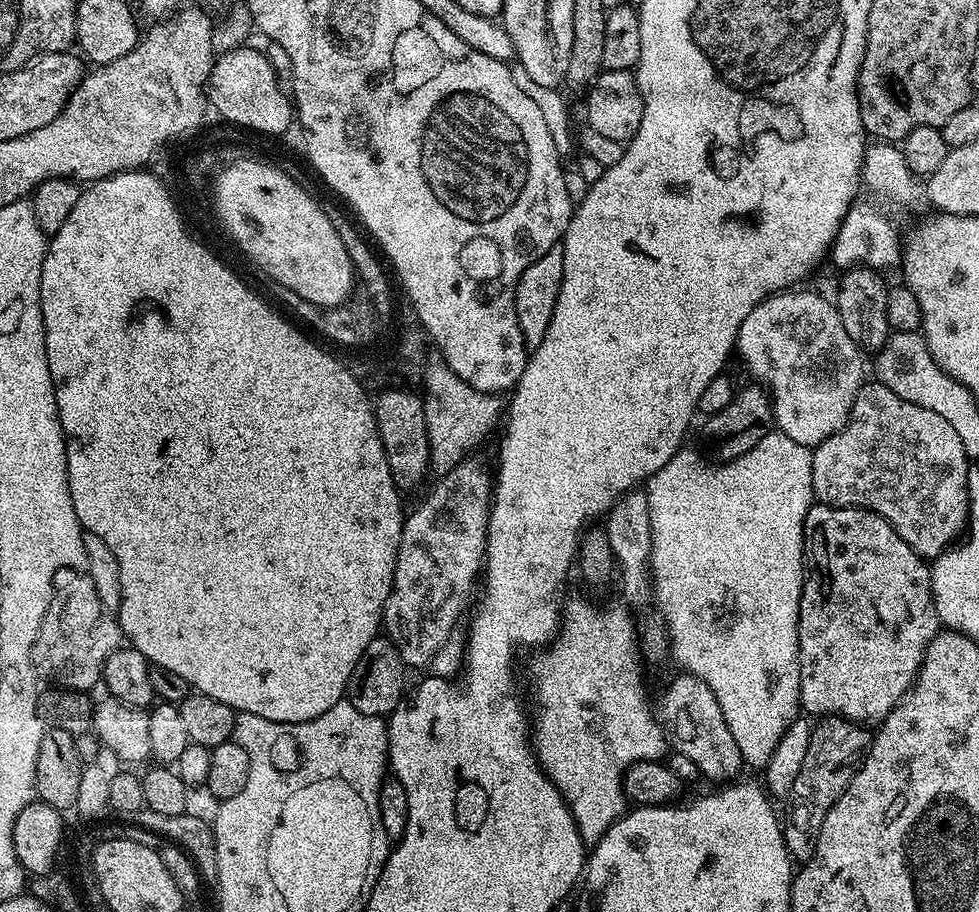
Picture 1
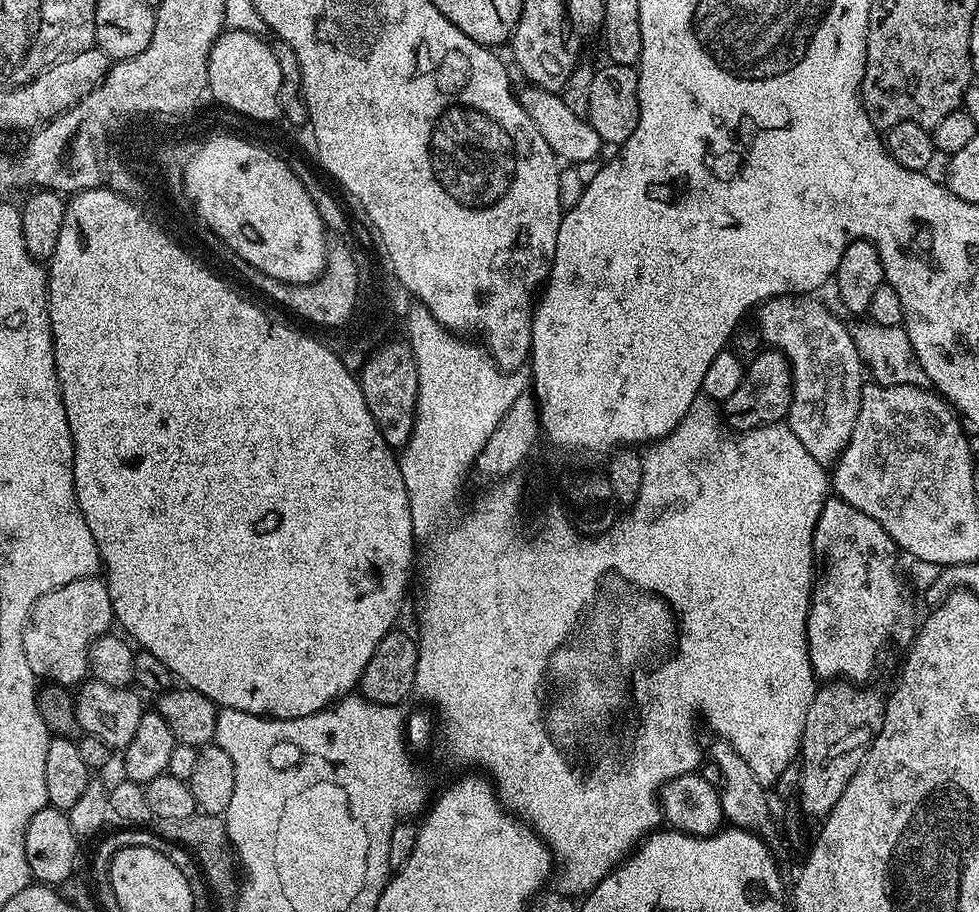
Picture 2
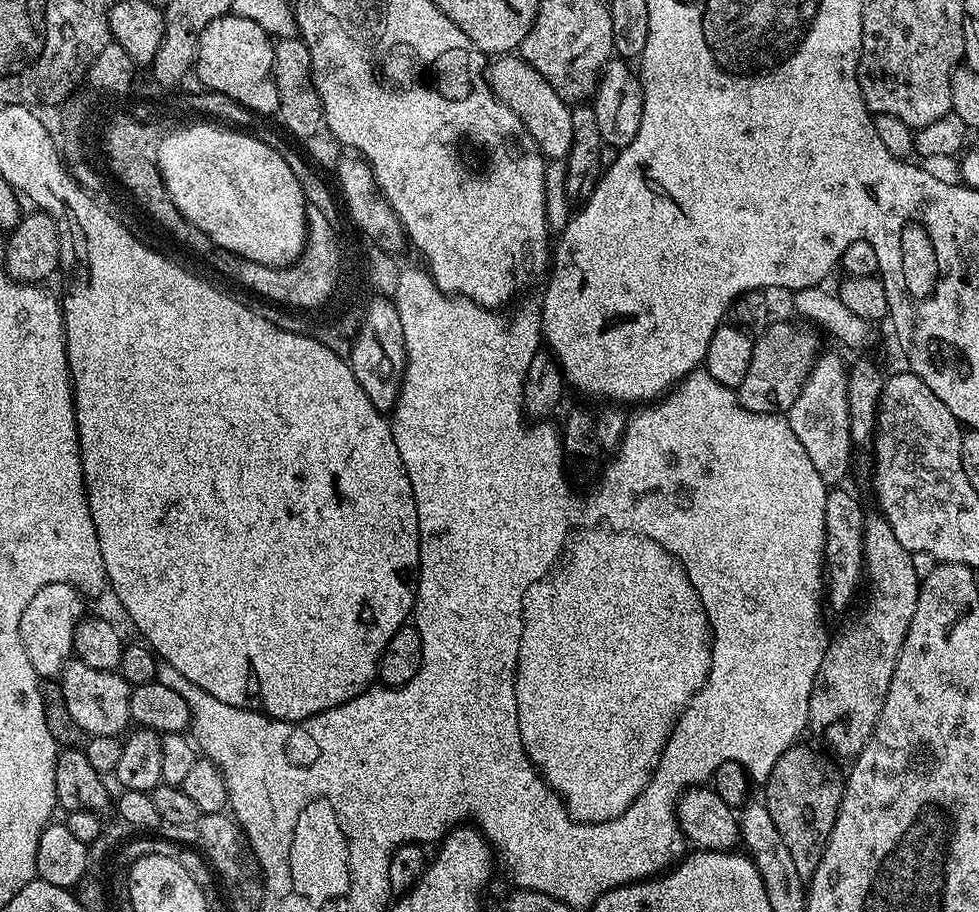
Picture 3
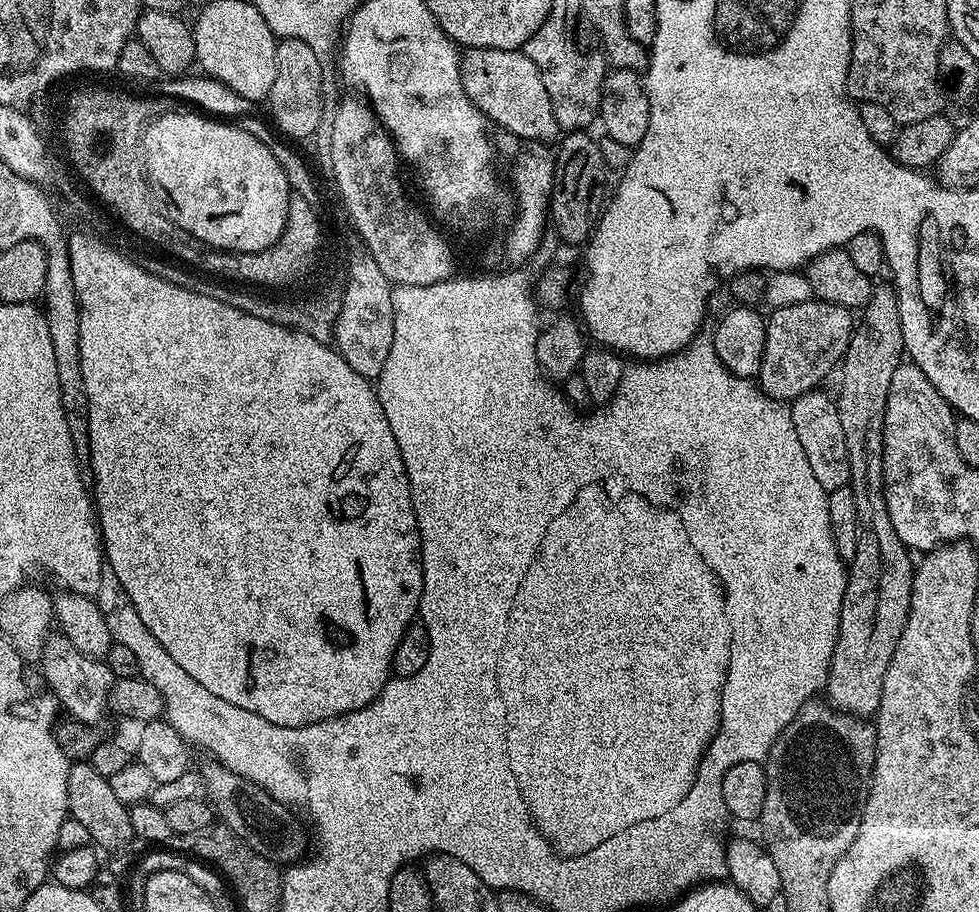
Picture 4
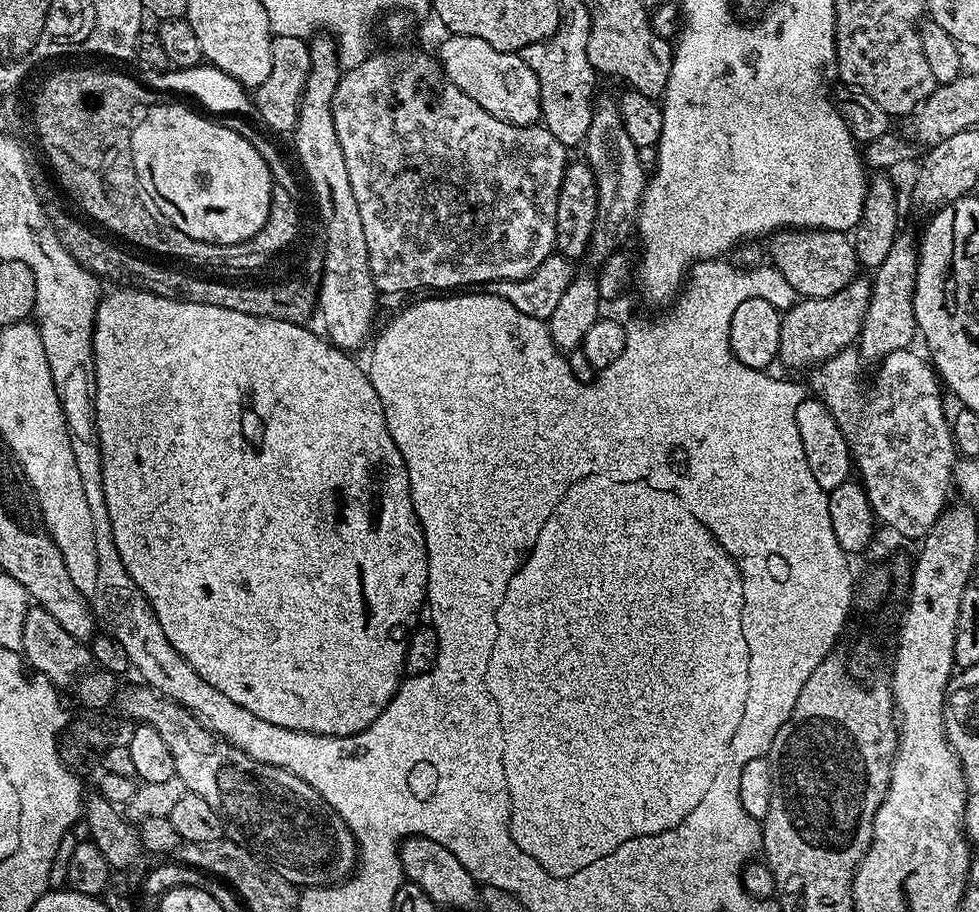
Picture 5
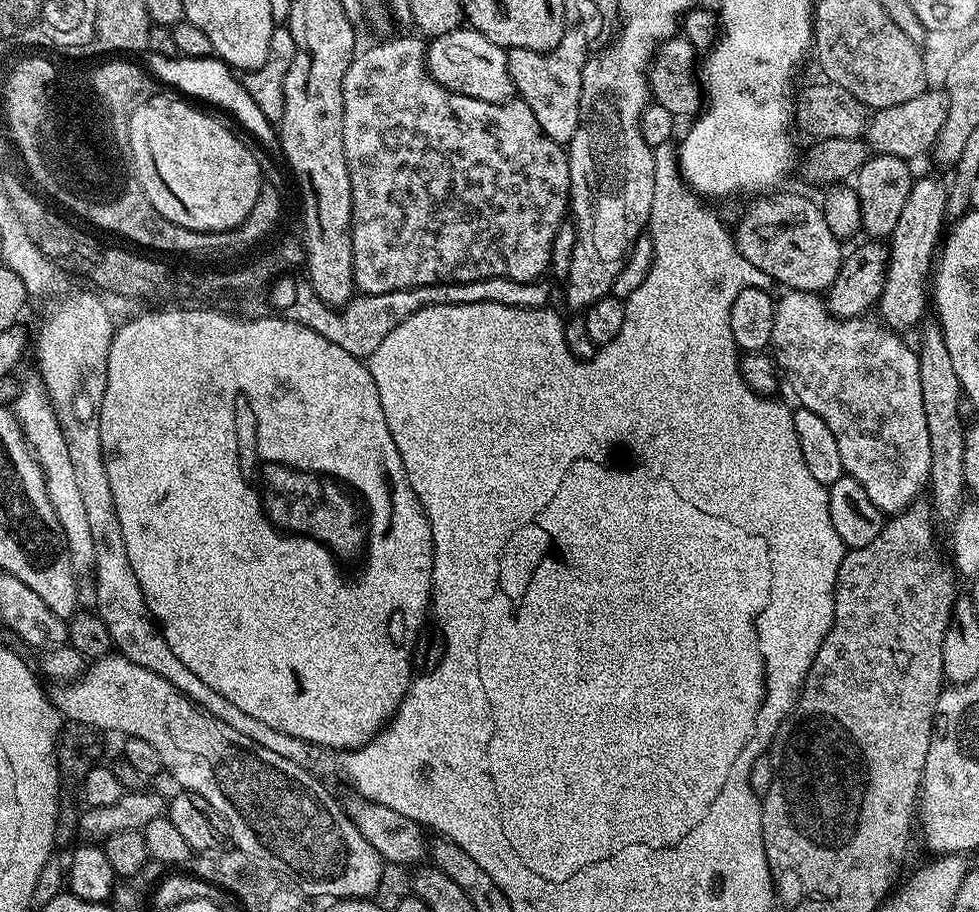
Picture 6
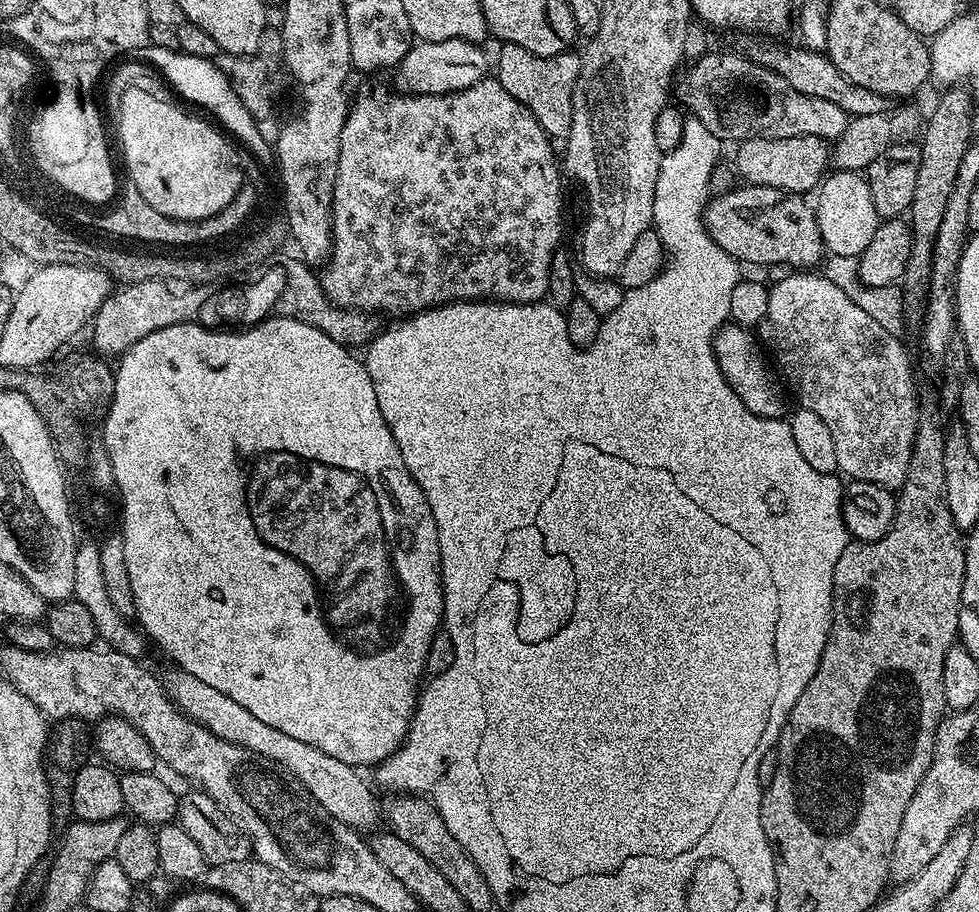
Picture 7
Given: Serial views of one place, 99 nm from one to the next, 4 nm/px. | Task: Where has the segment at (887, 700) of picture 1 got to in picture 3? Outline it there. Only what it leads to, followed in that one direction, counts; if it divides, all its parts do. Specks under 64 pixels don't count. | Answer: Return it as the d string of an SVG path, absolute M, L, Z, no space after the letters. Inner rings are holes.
M829 487L826 498L826 546L824 547L824 575L826 604L840 612L852 604L856 587L864 576L864 514L865 509L847 492L847 487Z

